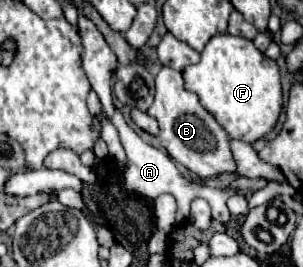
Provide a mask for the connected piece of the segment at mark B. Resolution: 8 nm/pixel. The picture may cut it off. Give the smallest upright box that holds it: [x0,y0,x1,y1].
[148,66,238,178]

